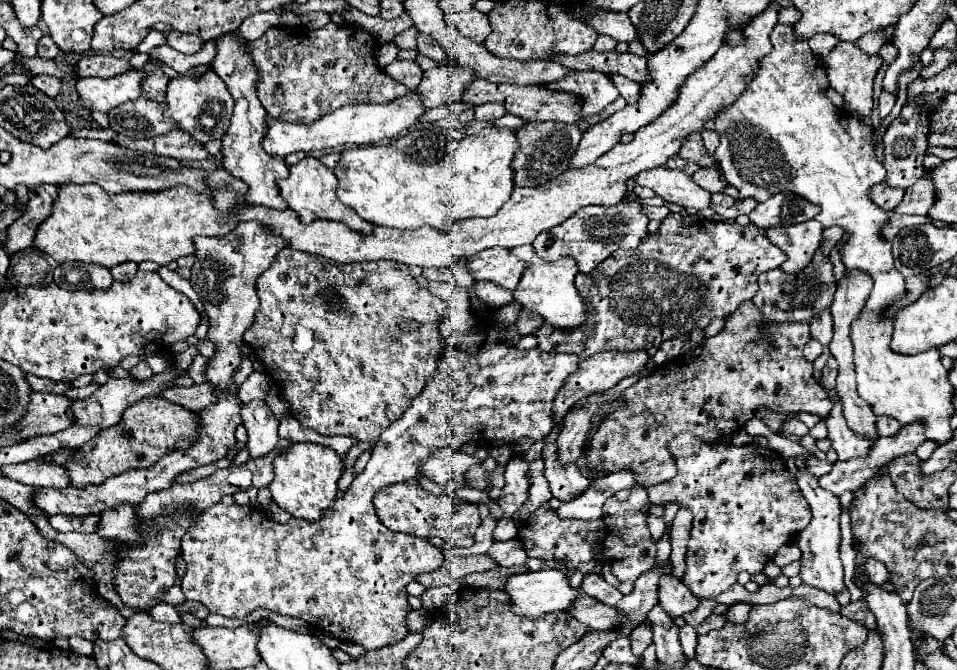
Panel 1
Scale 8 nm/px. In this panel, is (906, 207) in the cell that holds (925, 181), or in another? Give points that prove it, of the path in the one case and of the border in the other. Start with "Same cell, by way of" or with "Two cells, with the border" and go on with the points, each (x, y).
Same cell, by way of (921, 205)

